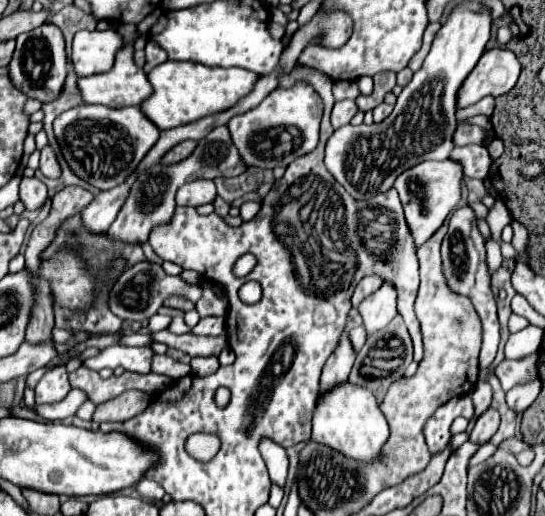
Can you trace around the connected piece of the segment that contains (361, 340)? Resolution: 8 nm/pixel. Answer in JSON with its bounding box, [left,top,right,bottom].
[349,324,367,352]

